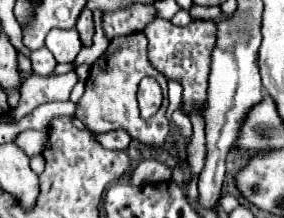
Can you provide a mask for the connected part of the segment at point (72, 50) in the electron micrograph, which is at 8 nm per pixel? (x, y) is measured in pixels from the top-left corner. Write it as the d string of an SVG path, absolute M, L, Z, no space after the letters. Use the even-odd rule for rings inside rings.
M51 30L45 38L45 46L55 56L57 64L73 62L81 50L81 40L77 30Z

